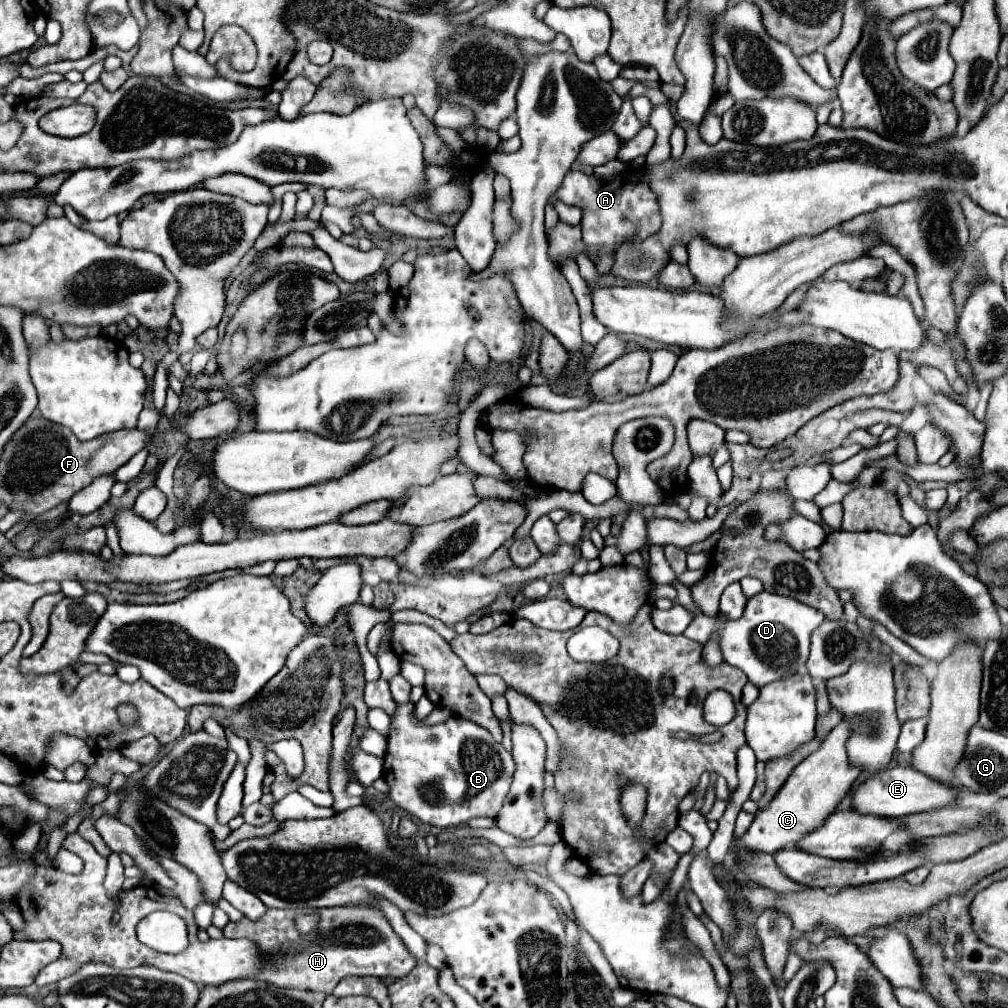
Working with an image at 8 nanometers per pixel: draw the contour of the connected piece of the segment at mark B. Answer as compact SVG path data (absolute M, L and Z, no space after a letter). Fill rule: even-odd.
M399 704L391 718L391 732L387 742L389 748L385 754L383 778L391 786L389 796L401 810L415 816L419 822L437 828L457 828L465 826L471 818L495 818L499 814L499 808L503 806L503 800L511 788L515 762L511 752L495 742L485 728L457 716L451 716L449 720L435 726L421 726L419 720L413 718L413 704Z

